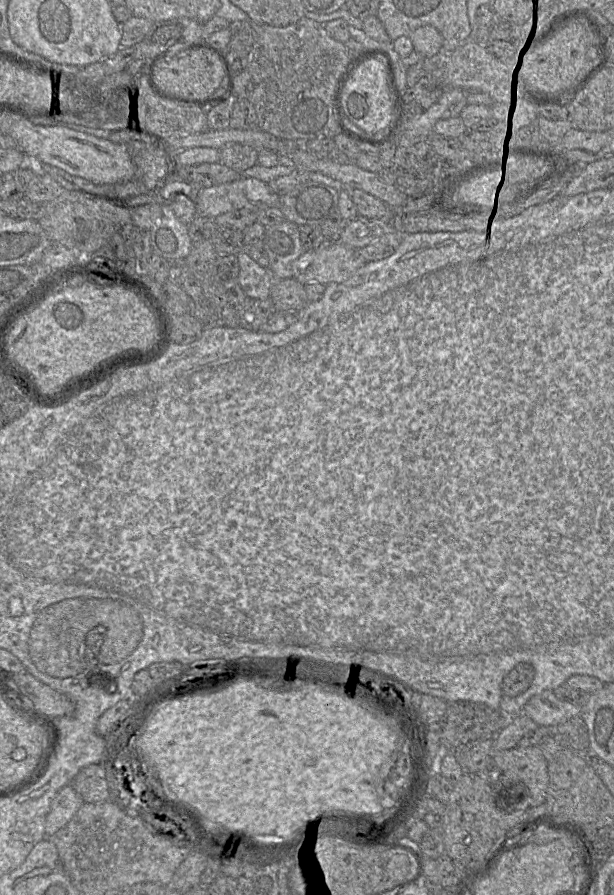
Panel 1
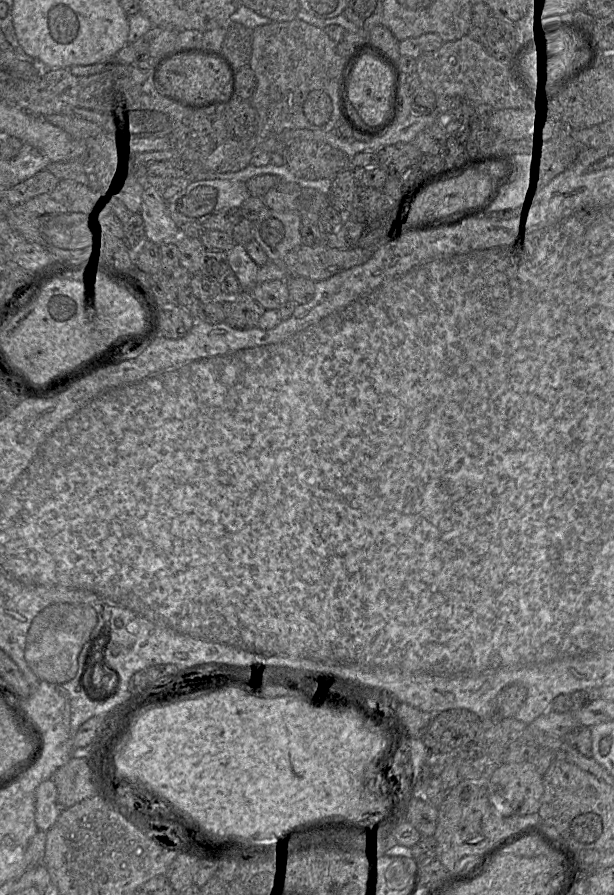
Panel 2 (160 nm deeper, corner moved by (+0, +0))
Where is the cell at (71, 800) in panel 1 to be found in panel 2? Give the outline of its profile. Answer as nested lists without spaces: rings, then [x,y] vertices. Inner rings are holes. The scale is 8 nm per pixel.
[[[52,779],[42,782],[36,790],[35,821],[41,831],[47,832],[61,813],[58,793]]]

